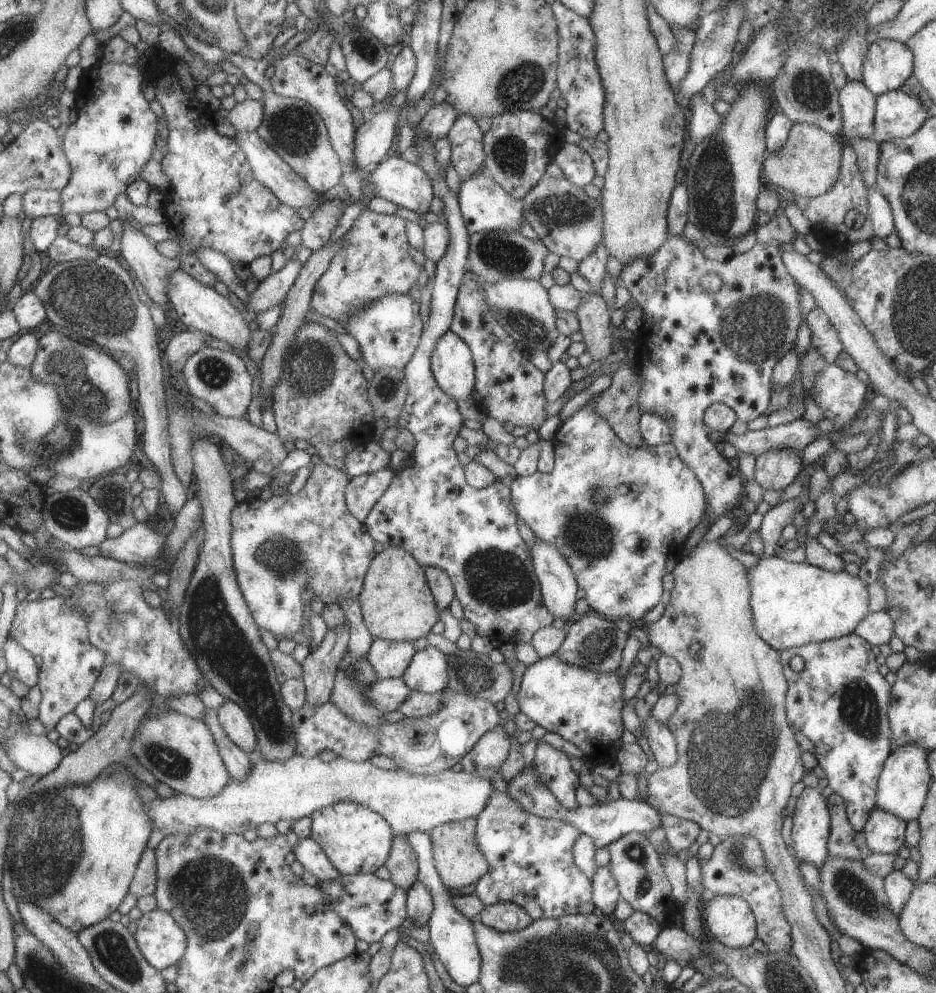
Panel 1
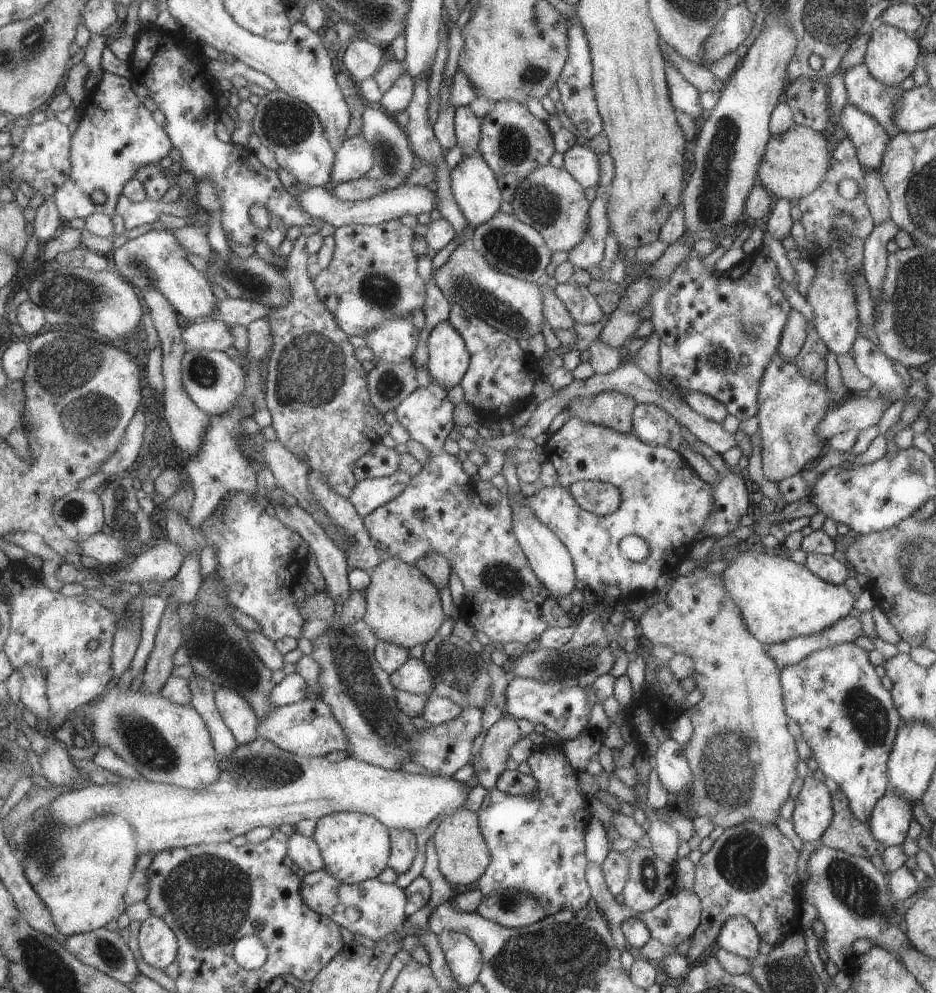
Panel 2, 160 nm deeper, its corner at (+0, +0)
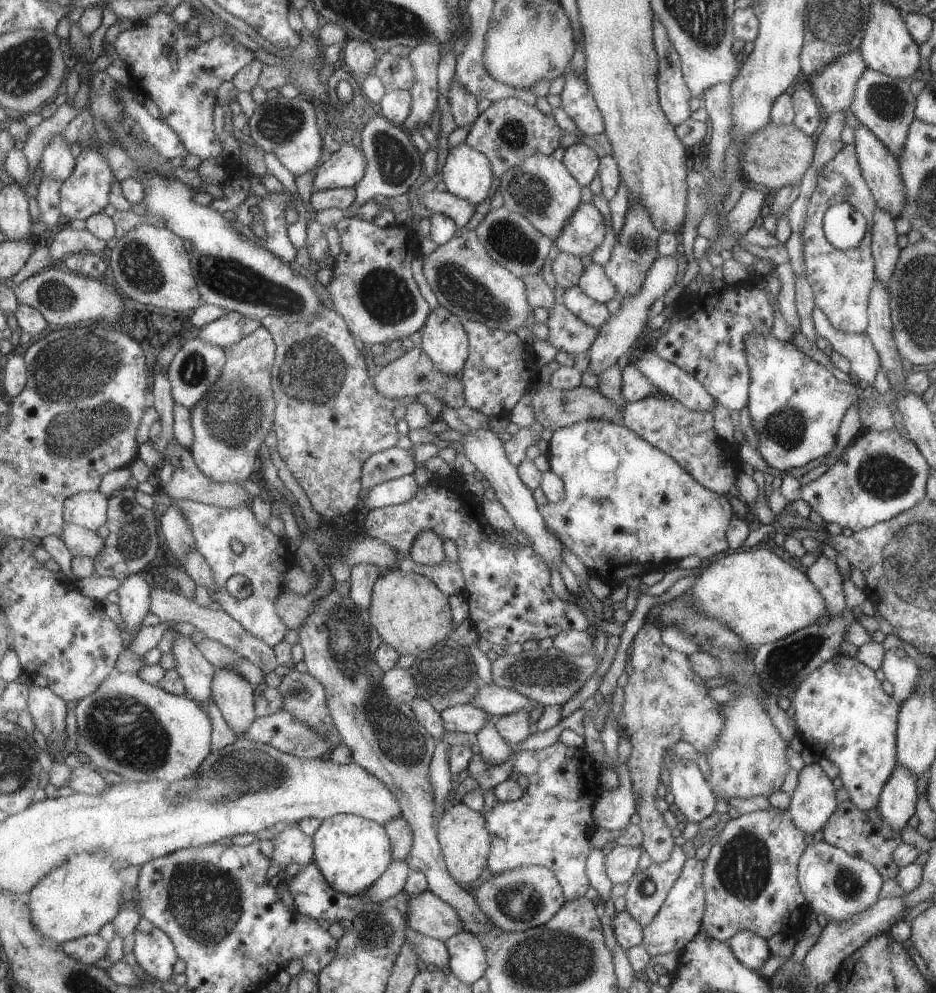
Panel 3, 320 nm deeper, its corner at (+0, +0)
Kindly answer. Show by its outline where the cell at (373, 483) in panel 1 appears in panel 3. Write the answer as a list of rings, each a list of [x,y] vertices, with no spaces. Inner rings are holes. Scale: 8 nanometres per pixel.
[[[412,474],[379,483],[377,486],[368,489],[367,493],[364,493],[365,509],[378,509],[407,502],[415,496],[417,489],[417,484]]]

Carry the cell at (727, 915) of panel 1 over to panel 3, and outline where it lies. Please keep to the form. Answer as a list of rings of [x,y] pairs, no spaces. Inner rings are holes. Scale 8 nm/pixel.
[[[747,931],[736,932],[726,943],[733,956],[754,971],[770,957],[766,940]]]

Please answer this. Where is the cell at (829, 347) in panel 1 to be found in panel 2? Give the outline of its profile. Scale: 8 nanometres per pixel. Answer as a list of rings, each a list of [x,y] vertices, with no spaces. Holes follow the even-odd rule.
[[[846,137],[836,143],[830,158],[830,165],[819,186],[809,194],[802,196],[795,203],[801,212],[800,223],[804,228],[805,248],[814,266],[814,275],[808,286],[805,300],[814,314],[813,326],[828,351],[840,355],[849,352],[857,334],[857,309],[853,294],[852,278],[863,264],[862,248],[865,239],[873,230],[874,224],[864,201],[864,170],[857,160],[853,143]],[[844,178],[851,178],[858,184],[855,199],[844,199],[837,193],[837,183]],[[847,213],[857,218],[857,224],[850,234],[840,241],[833,233],[831,221],[835,215]]]

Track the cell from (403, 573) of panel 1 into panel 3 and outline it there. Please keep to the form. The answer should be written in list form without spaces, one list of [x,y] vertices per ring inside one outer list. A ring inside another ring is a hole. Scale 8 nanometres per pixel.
[[[399,568],[386,569],[375,579],[372,588],[370,605],[367,608],[371,626],[376,630],[382,642],[393,647],[400,655],[416,657],[421,651],[429,650],[435,643],[441,642],[453,632],[451,630],[451,613],[449,605],[447,605],[447,596],[426,576],[411,571],[401,572]]]

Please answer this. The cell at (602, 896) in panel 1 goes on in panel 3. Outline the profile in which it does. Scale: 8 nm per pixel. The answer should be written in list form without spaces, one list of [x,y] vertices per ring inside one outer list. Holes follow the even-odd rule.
[[[615,845],[604,856],[605,872],[613,885],[628,881],[631,875],[636,872],[641,851],[642,847],[640,845],[634,847]]]

